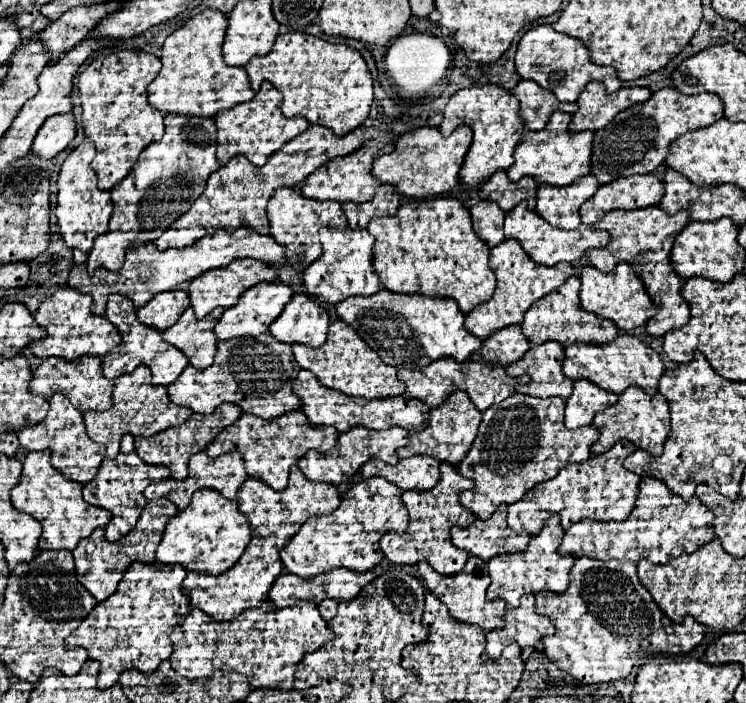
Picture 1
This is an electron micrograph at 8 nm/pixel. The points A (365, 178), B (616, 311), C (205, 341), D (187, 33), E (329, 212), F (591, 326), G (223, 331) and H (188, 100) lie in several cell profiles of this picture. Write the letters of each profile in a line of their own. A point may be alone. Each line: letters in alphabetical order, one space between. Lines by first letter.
A
B
C
D H
E
F
G

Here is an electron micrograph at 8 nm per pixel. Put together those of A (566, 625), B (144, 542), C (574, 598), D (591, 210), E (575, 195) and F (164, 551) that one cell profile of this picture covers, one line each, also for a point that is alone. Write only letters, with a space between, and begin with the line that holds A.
A C
B
D
E
F

